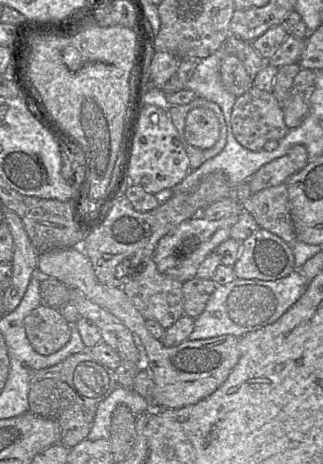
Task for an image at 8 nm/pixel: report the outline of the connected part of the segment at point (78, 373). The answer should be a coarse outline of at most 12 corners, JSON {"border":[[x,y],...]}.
{"border":[[89,349],[33,372],[29,411],[87,439],[116,373]]}

